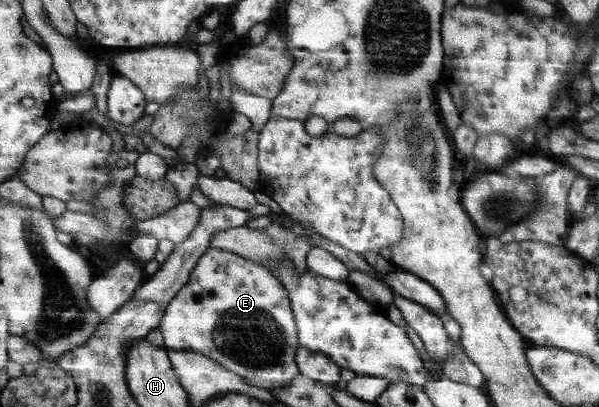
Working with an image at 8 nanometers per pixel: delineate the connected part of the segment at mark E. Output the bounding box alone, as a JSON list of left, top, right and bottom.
[162,250,300,389]

